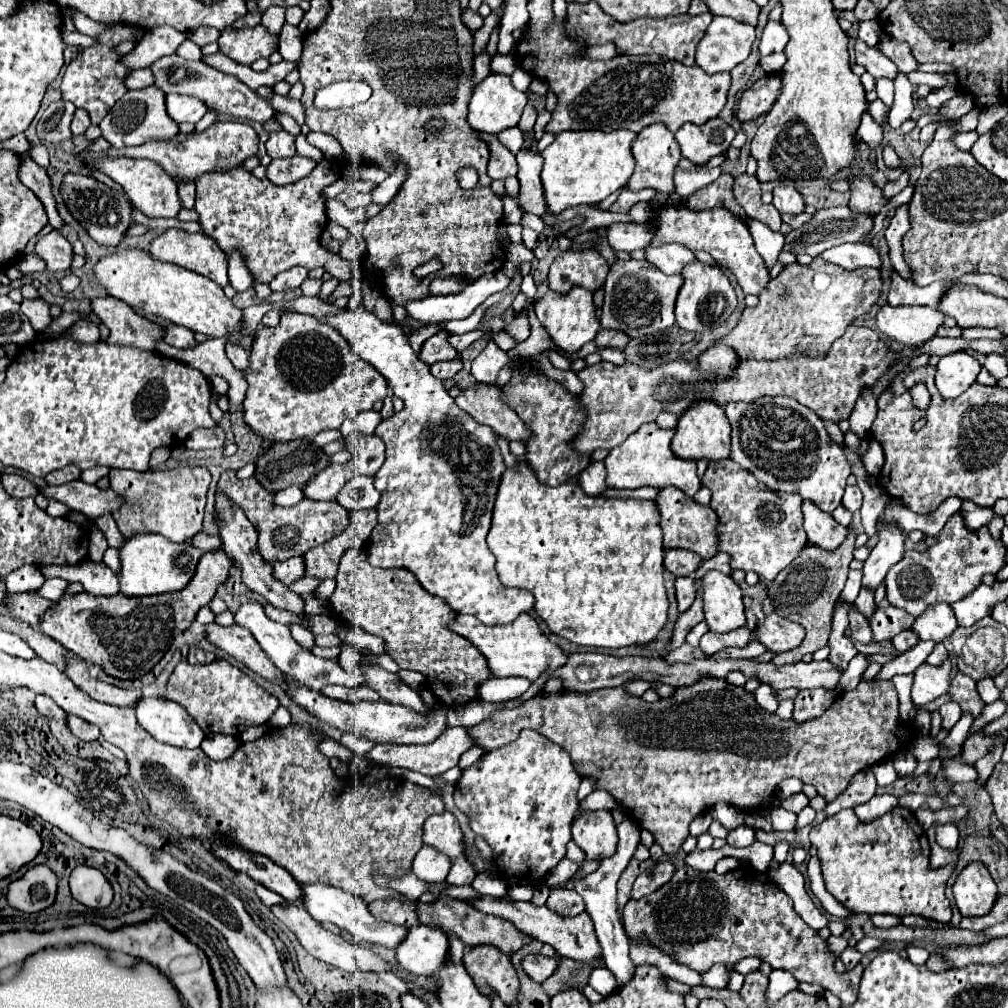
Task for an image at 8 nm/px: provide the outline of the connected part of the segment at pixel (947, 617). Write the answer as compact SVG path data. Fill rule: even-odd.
M949 604L929 606L929 610L917 616L911 626L911 630L919 636L919 640L933 640L933 642L945 640L947 636L951 636L955 628L957 628L957 620Z

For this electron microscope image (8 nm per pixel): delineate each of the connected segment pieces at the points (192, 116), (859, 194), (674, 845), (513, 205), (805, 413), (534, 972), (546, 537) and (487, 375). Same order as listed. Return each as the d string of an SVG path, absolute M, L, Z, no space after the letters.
M169 94L167 96L167 114L177 122L199 122L203 114L207 112L207 106L193 98L193 96L181 96L181 94Z
M851 176L849 184L851 184L849 208L855 212L867 212L875 216L887 202L881 196L881 188L877 188L869 176Z
M703 678L693 686L677 688L671 698L653 704L631 696L625 688L603 688L589 694L557 692L533 696L517 708L491 712L481 724L471 726L469 736L475 746L489 752L513 742L523 728L541 732L569 752L577 774L581 778L593 778L597 790L607 790L641 828L653 834L665 854L677 854L689 834L691 820L717 802L727 802L743 812L761 810L765 802L773 800L775 786L791 776L817 786L819 796L833 802L857 772L909 748L909 728L899 718L899 698L891 680L859 682L855 690L843 692L821 718L803 724L795 720L785 722L775 714L763 712L753 694L743 688L717 678Z
M505 194L503 196L503 216L505 216L505 222L507 224L521 224L521 208L519 204L509 196Z
M763 396L753 402L731 402L725 406L725 414L731 422L731 460L749 470L759 482L777 492L799 494L825 512L833 512L841 504L845 480L851 474L851 466L843 448L831 440L825 424L813 410L797 404L789 396Z
M541 954L537 956L527 956L523 960L523 970L535 980L535 982L545 982L559 966L559 960L557 958L545 958Z
M521 464L519 470L511 470L507 468L501 484L499 484L499 492L497 492L497 500L495 500L495 510L493 510L493 524L491 530L487 534L487 544L489 550L495 554L497 558L497 574L503 586L509 588L525 588L535 596L535 612L537 616L547 624L549 632L579 644L579 646L591 646L591 648L625 648L631 644L647 644L651 640L657 640L661 630L667 624L667 610L669 610L669 600L667 600L667 590L663 584L663 546L661 546L661 528L657 526L659 514L657 514L657 506L653 500L623 500L623 498L601 498L601 496L587 496L579 484L575 480L565 482L557 488L545 486L537 480L537 476L533 474L533 470L529 470L529 464Z
M489 342L487 348L473 360L473 376L477 382L497 384L497 374L505 364L509 364L507 354L499 350L495 342Z

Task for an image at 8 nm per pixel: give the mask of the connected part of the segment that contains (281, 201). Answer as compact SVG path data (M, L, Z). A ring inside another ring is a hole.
M329 160L319 162L307 178L289 186L273 186L269 180L257 180L243 166L203 174L195 182L199 224L203 234L213 238L225 254L239 250L245 256L255 282L269 282L291 266L303 266L307 270L323 266L333 278L347 280L351 278L349 262L341 254L333 254L321 246L321 234L327 224L323 190L339 176L339 166Z

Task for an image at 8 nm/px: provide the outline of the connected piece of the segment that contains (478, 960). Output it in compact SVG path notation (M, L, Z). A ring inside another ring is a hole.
M473 946L465 950L463 962L481 994L489 996L489 990L493 990L507 1006L517 1004L519 978L509 956L495 946Z

